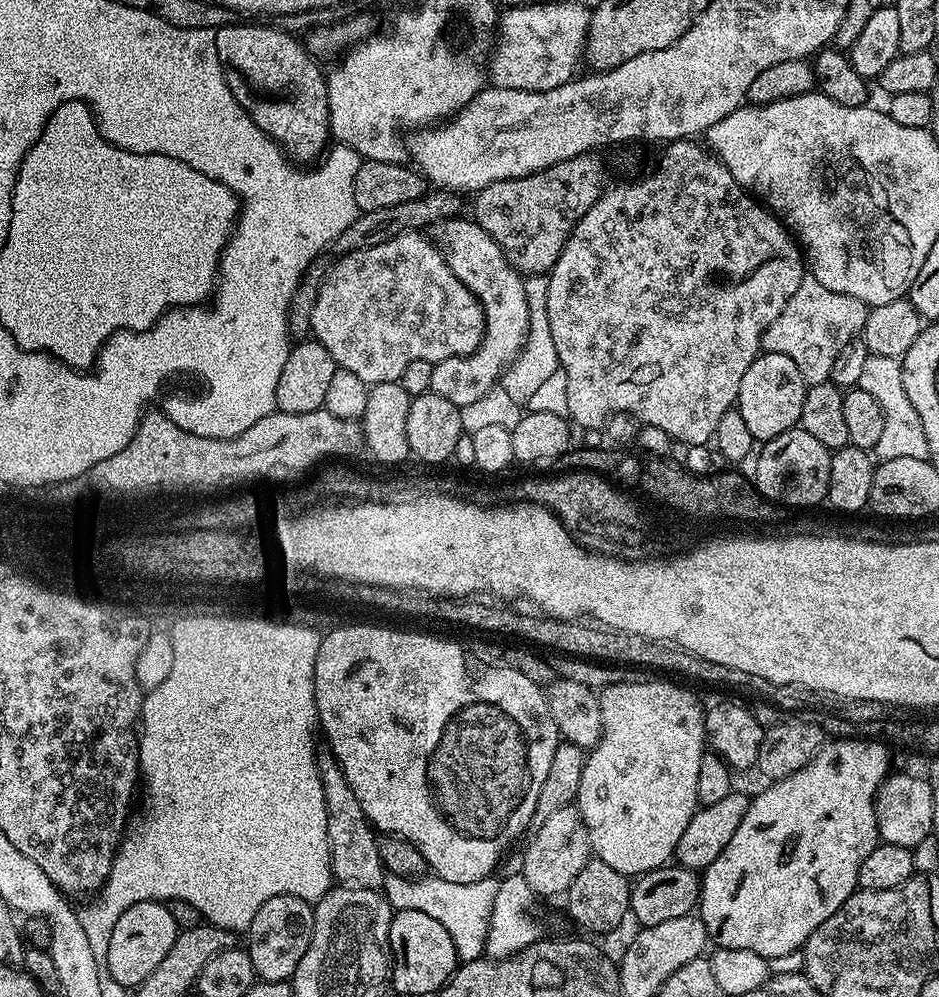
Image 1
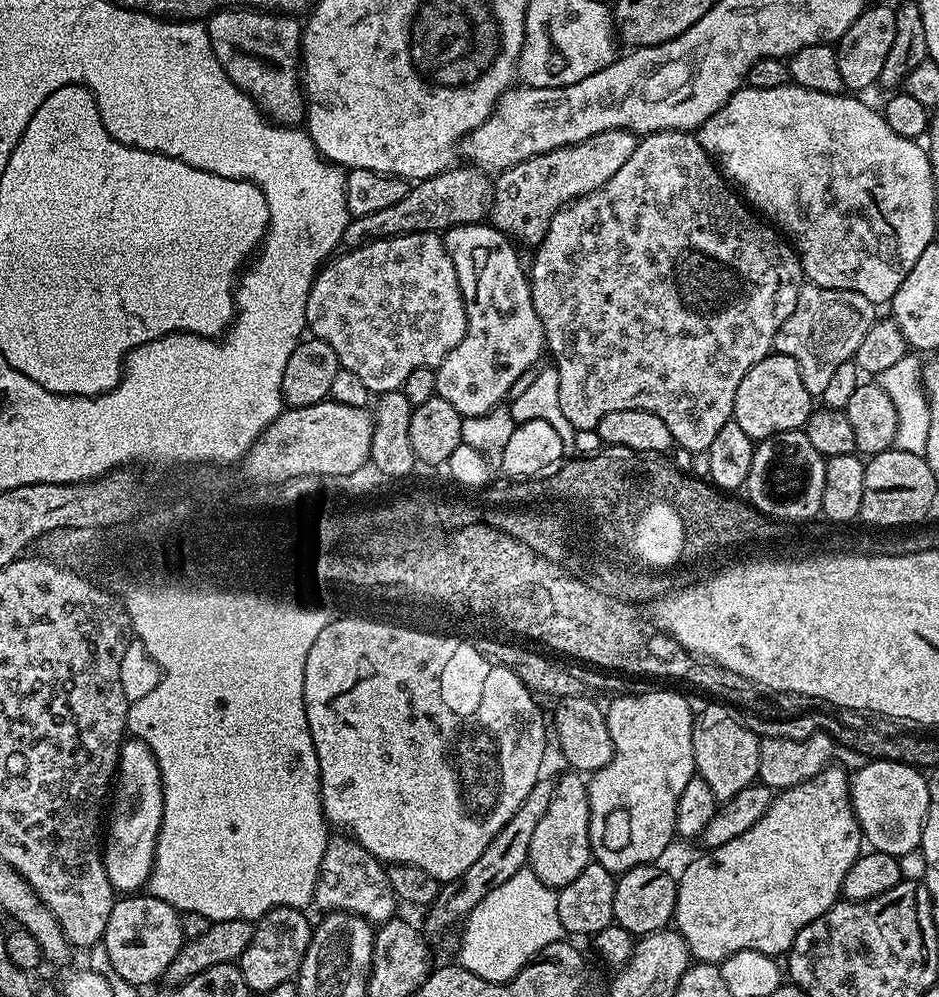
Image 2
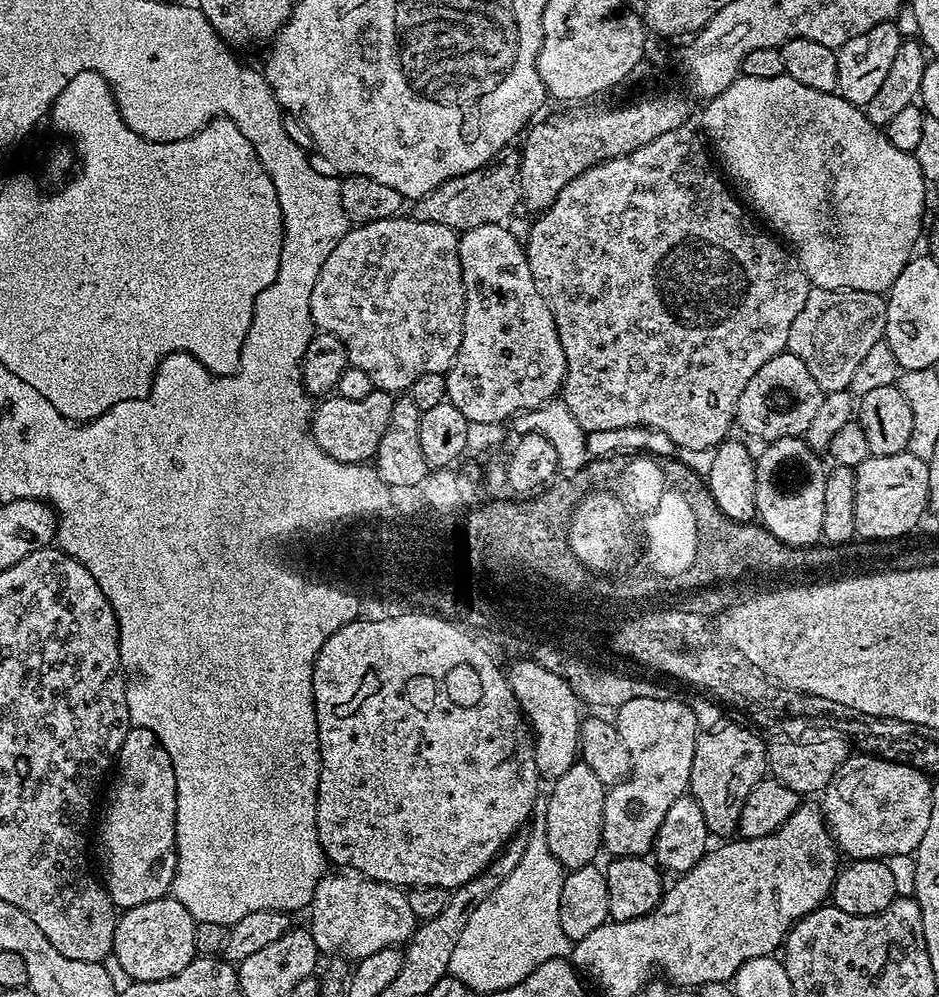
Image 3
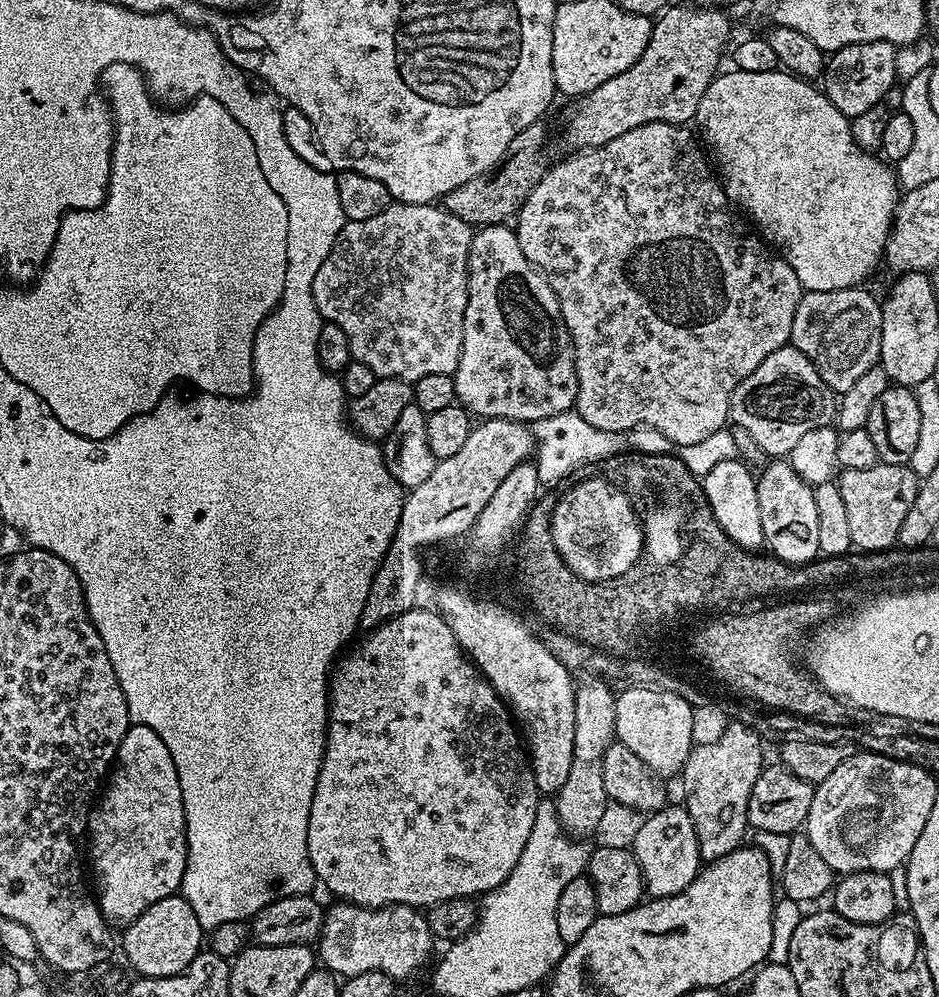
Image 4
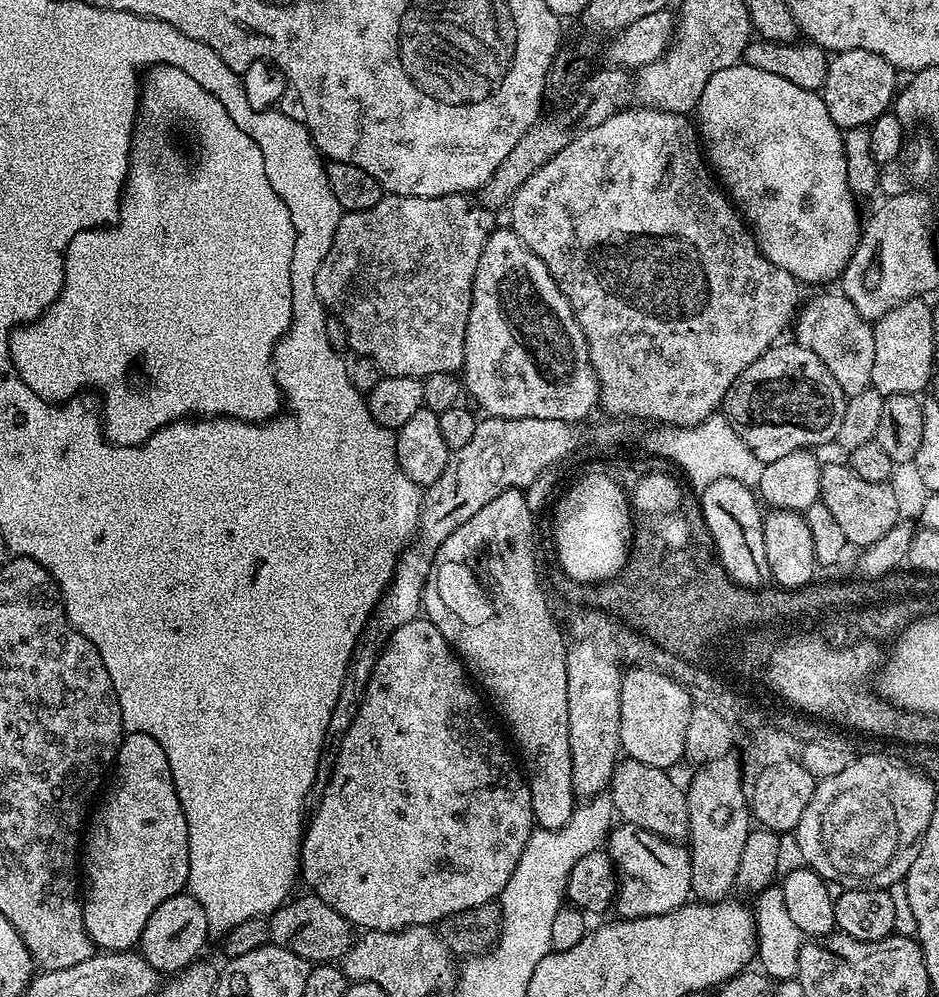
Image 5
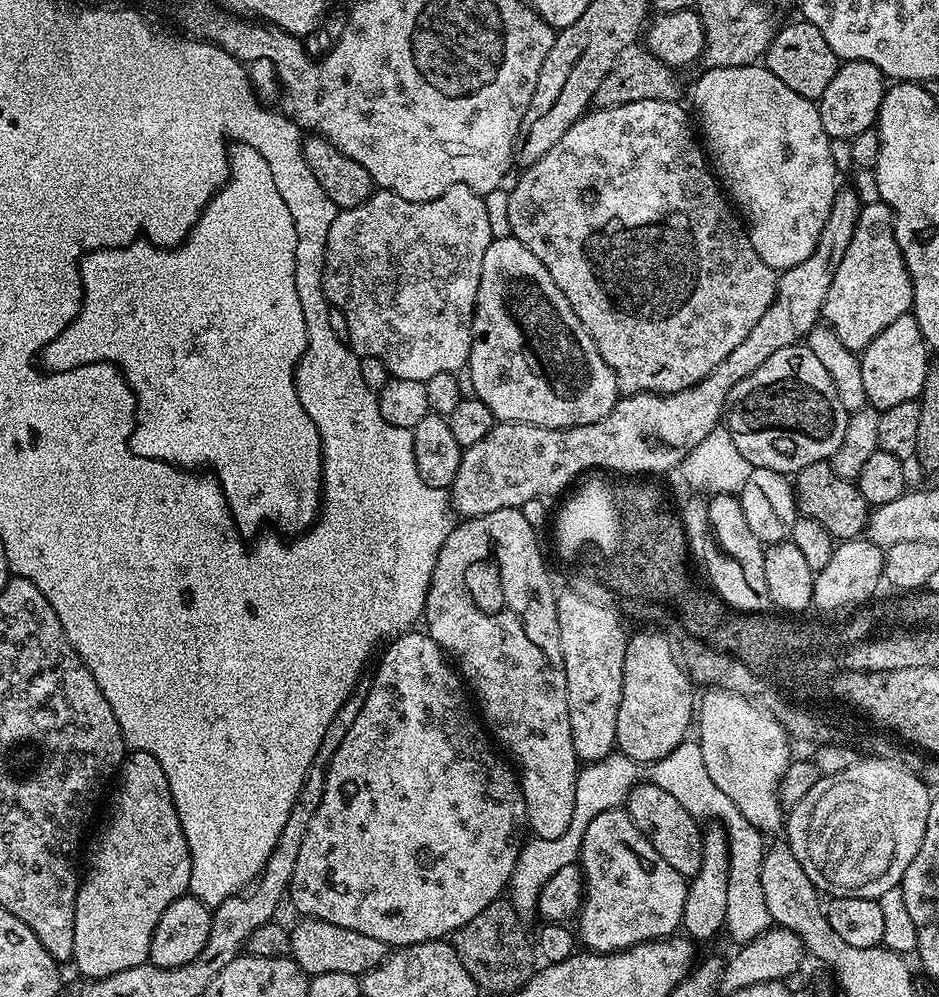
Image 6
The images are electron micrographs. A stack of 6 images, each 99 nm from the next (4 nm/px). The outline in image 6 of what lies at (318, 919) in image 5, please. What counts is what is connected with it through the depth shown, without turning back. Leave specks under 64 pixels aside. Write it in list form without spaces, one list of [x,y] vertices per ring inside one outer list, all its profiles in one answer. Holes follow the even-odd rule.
[[[304,918],[301,924],[291,929],[291,959],[295,960],[303,972],[310,978],[318,974],[354,974],[361,977],[374,970],[384,961],[390,951],[389,945],[378,942],[358,930],[346,930],[346,926],[334,926],[334,922],[322,922]]]

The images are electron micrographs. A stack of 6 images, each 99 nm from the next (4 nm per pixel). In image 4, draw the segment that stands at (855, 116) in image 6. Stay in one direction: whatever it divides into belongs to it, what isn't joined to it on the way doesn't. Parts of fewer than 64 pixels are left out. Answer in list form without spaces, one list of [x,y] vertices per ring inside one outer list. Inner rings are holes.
[[[858,42],[854,46],[840,48],[827,57],[822,77],[824,95],[849,118],[866,114],[870,106],[881,103],[896,81],[897,45],[890,42]]]

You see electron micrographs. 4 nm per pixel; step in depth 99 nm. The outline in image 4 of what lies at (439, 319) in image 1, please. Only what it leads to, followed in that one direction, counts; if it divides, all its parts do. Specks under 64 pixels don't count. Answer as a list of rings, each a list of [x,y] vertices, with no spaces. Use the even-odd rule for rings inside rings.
[[[393,202],[386,210],[382,210],[382,214],[374,218],[366,218],[366,222],[347,221],[342,226],[330,254],[326,254],[326,262],[322,262],[322,266],[318,266],[318,274],[314,274],[312,293],[316,308],[327,323],[340,327],[342,334],[346,334],[346,342],[350,342],[352,358],[358,362],[366,362],[366,366],[370,366],[370,370],[374,370],[374,374],[379,379],[405,380],[413,385],[418,378],[426,378],[426,374],[452,376],[458,366],[458,358],[462,354],[464,319],[468,301],[468,251],[472,245],[473,235],[473,225],[462,222],[462,218],[448,212],[439,203],[401,204]]]

